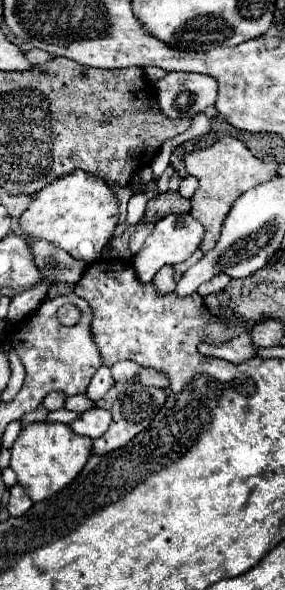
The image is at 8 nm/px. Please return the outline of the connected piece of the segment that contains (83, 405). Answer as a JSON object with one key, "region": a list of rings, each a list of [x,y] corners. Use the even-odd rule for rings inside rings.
{"region":[[[79,394],[79,396],[69,396],[69,398],[65,400],[65,406],[63,406],[63,408],[75,410],[75,412],[85,412],[85,410],[93,408],[93,402],[87,400],[85,394]]]}

